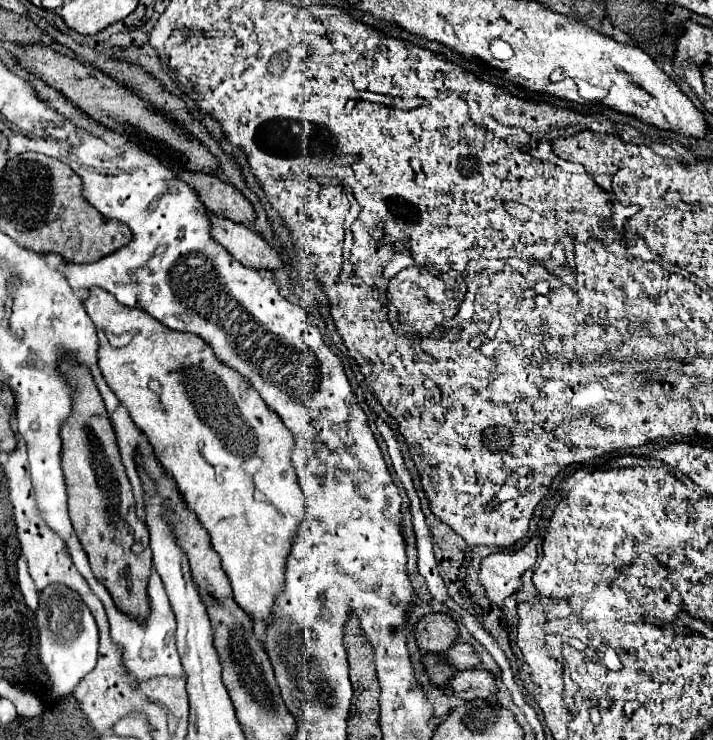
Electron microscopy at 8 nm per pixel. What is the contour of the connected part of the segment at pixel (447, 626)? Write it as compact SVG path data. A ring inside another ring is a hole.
M430 613L416 625L416 641L424 651L444 653L458 637L458 623L446 613Z

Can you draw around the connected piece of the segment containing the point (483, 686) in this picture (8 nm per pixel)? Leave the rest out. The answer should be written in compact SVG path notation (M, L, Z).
M486 669L458 671L450 681L450 689L454 691L454 695L458 695L466 701L486 699L486 697L498 693L494 673L486 671Z

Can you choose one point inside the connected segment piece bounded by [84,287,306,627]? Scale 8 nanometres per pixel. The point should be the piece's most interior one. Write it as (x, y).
(252, 512)

